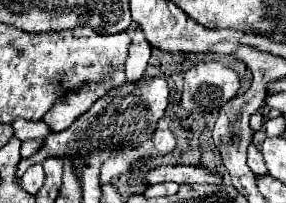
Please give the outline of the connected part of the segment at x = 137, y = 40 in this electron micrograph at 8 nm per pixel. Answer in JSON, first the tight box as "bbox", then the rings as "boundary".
{"bbox":[125,26,151,82],"boundary":[[[131,26],[129,36],[131,36],[131,44],[129,44],[129,58],[125,64],[125,74],[129,82],[139,82],[145,74],[151,46],[145,42],[143,32],[137,30],[137,26]]]}

